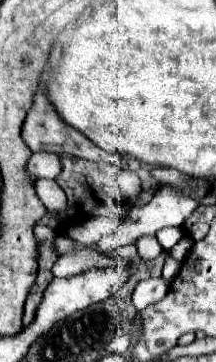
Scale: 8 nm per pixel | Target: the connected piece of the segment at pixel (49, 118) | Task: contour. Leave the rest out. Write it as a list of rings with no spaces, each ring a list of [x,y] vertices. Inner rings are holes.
[[[42,91],[36,93],[34,97],[34,105],[32,109],[28,111],[28,117],[22,125],[22,139],[24,143],[30,147],[32,153],[38,153],[38,151],[48,151],[48,153],[56,153],[58,157],[68,153],[68,155],[74,155],[74,157],[80,157],[80,159],[88,159],[88,161],[100,161],[100,163],[114,163],[114,165],[120,165],[122,159],[120,155],[110,155],[108,151],[102,151],[98,145],[94,145],[86,135],[82,135],[80,131],[76,131],[74,127],[68,127],[60,117],[58,113],[54,111],[54,107],[50,105],[50,101],[46,99],[46,95]]]

